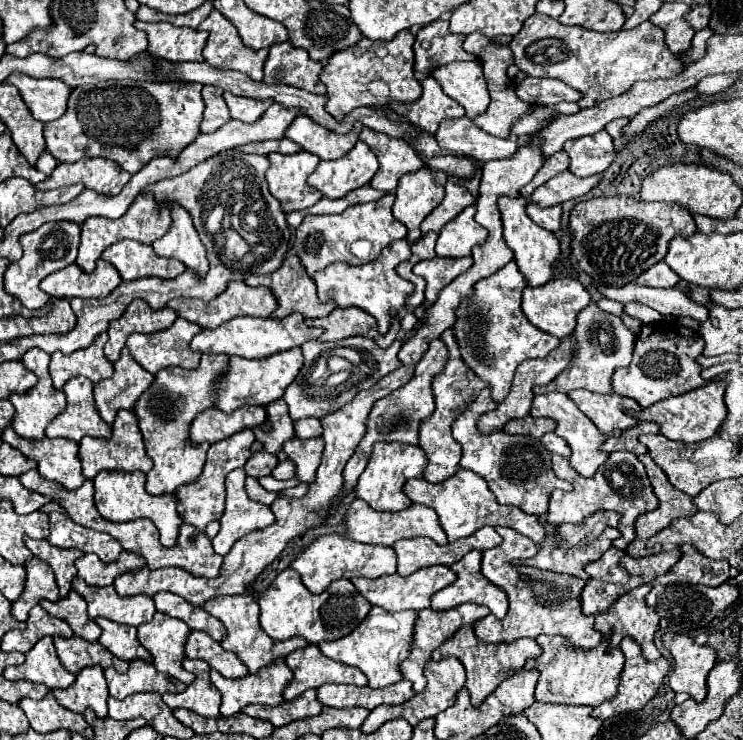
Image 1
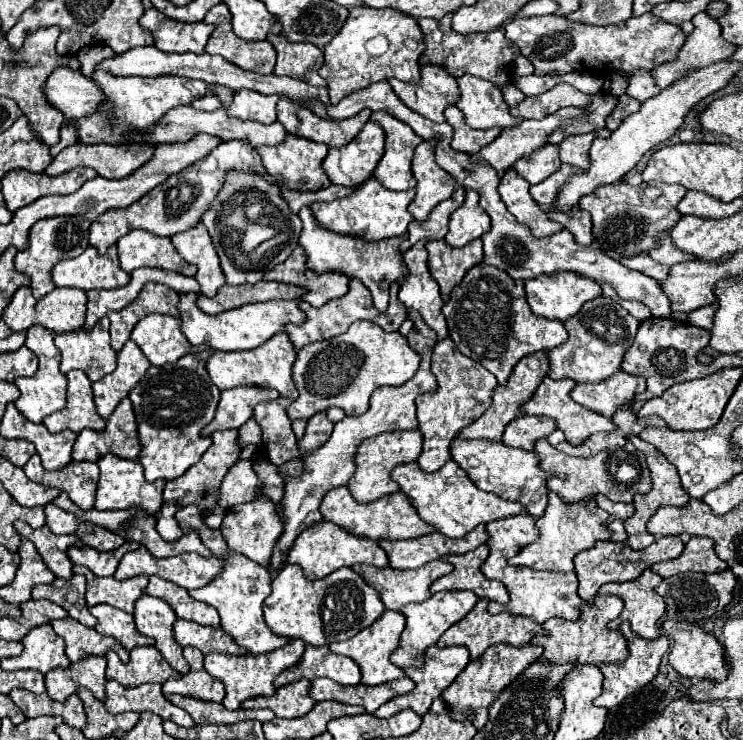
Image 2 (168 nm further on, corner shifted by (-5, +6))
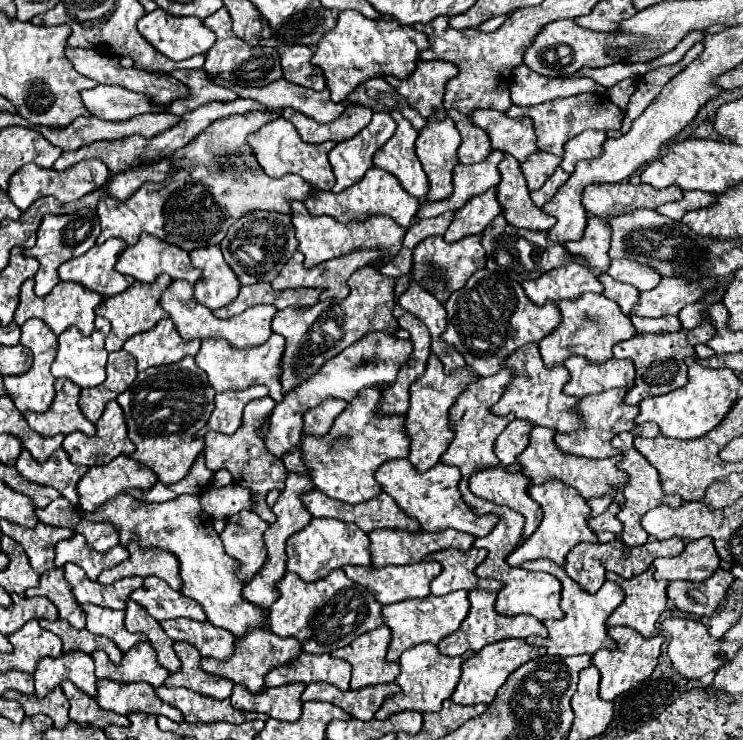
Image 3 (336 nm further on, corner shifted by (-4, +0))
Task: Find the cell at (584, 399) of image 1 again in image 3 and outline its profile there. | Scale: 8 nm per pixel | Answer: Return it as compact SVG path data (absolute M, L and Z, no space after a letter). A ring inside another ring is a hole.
M568 359L564 365L570 371L570 381L564 385L564 393L578 399L616 387L632 389L636 381L636 369L628 359L610 359L610 363L598 367L586 363L586 359Z

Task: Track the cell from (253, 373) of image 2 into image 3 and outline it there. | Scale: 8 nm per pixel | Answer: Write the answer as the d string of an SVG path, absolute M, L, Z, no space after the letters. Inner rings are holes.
M272 333L270 339L264 345L258 345L254 349L246 349L246 351L234 351L226 341L222 339L204 339L202 347L196 355L196 365L206 371L210 385L216 389L216 393L224 393L224 391L240 391L240 389L248 389L252 385L266 385L270 389L270 397L276 403L282 403L284 395L282 395L282 357L284 357L284 349L286 343L282 339L282 335Z

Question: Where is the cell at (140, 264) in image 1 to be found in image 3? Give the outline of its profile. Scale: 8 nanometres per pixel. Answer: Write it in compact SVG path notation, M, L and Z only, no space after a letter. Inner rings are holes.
M142 233L136 245L124 249L124 253L120 255L120 259L116 263L116 271L130 275L130 277L134 277L136 281L142 281L142 283L154 283L154 279L158 279L158 275L164 275L164 273L170 275L174 281L182 279L182 281L188 281L192 285L200 279L200 271L190 265L190 257L184 249L170 245L162 239L156 239L148 233Z

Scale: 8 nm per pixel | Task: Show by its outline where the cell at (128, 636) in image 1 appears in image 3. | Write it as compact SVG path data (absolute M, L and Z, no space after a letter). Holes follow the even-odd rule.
M84 605L86 611L86 629L94 635L104 635L112 639L122 653L126 653L130 647L148 641L146 635L142 633L130 633L124 627L124 611L114 611L114 609L102 609L98 605Z

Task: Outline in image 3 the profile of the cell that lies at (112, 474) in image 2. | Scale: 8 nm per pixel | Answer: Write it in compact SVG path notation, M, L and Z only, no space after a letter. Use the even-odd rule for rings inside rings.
M120 455L106 465L90 467L84 479L80 479L80 509L92 513L106 501L124 495L126 489L136 487L148 491L156 481L158 477L154 471L146 471L146 467L138 467L138 463L134 463L130 457Z

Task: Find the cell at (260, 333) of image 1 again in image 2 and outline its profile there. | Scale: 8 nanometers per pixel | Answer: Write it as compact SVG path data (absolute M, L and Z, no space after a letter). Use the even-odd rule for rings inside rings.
M183 293L181 301L177 305L179 319L181 319L181 331L189 339L191 345L207 343L213 349L219 351L243 351L243 349L255 349L263 345L267 339L271 339L277 331L283 329L287 323L301 325L305 321L305 315L297 307L299 301L265 301L265 303L251 303L243 305L239 309L223 311L219 315L207 315L197 307L197 293Z

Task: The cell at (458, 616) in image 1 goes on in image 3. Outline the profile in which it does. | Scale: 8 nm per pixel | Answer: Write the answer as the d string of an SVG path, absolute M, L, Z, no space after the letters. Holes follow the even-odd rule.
M452 591L452 593L442 595L442 597L428 595L424 599L406 599L402 603L386 605L382 609L382 613L384 613L382 617L384 617L384 623L392 629L392 641L390 641L386 659L398 661L400 655L408 647L414 647L414 645L420 645L420 643L438 645L446 635L454 633L460 627L460 623L468 615L468 609L470 609L470 601L468 601L466 591Z

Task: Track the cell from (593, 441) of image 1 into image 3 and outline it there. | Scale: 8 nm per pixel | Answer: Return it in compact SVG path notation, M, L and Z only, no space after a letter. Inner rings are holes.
M534 345L534 347L524 347L522 351L516 351L516 355L510 357L510 363L506 363L506 367L512 369L516 377L514 377L514 383L506 387L506 395L502 395L498 405L492 407L494 415L514 413L518 419L532 421L534 425L540 425L540 427L556 429L556 433L574 433L584 427L584 419L578 411L580 399L568 397L562 391L562 387L568 381L568 371L564 365L546 369L546 365L542 363L538 345Z

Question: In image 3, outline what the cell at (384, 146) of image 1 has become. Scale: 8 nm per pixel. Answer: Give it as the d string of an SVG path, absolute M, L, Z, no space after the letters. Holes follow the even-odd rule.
M392 111L392 119L398 123L392 139L374 155L374 167L394 175L400 185L416 199L422 201L426 193L426 173L416 157L416 137L418 131L402 117L402 113Z

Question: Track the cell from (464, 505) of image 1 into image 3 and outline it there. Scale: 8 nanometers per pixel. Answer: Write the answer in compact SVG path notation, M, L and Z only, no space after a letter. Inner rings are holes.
M394 459L384 463L376 471L376 481L382 485L386 493L394 497L398 507L412 519L418 519L420 527L428 533L438 533L444 529L456 529L462 533L470 533L474 537L484 537L488 535L496 523L498 515L488 513L488 515L476 515L474 509L462 499L458 491L458 481L460 481L460 471L456 467L448 467L444 463L434 465L426 473L420 473L412 467L408 459Z

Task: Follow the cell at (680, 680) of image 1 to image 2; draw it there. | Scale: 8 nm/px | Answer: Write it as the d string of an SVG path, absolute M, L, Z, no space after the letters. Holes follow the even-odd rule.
M665 621L663 633L671 641L669 663L675 667L675 671L679 675L723 681L723 677L727 673L727 659L725 659L725 653L723 653L723 645L711 633L703 631L699 625L687 623L687 621Z

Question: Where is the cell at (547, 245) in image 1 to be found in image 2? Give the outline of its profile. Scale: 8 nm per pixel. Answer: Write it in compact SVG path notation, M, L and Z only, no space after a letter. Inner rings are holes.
M511 167L501 177L499 195L507 205L509 213L513 213L519 223L525 223L535 233L535 237L547 237L557 233L561 225L551 221L545 211L533 201L533 197L529 195L529 187L531 185L523 177L519 177L515 167Z

